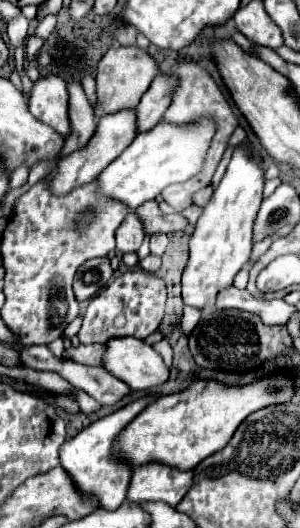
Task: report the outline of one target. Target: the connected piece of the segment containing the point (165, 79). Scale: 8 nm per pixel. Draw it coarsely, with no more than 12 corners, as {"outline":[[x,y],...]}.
{"outline":[[154,78],[134,110],[138,132],[162,120],[176,78]]}

